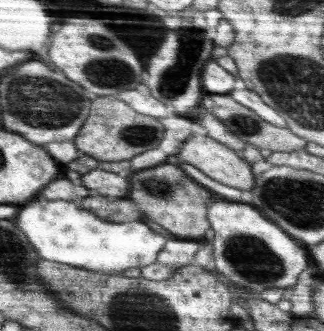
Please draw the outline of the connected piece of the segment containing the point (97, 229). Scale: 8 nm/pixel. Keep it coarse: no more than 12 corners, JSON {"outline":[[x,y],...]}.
{"outline":[[38,199],[16,223],[42,260],[104,272],[150,266],[167,238]]}

